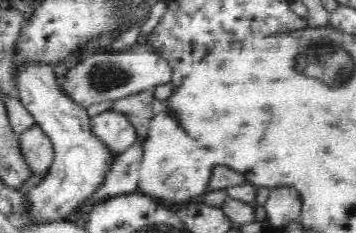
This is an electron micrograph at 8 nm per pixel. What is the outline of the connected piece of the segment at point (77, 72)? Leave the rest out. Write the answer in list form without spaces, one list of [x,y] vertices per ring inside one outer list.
[[[149,50],[140,53],[120,53],[120,55],[92,55],[88,59],[80,59],[76,67],[70,68],[62,81],[61,91],[77,104],[84,108],[102,101],[114,101],[126,96],[143,92],[154,85],[164,85],[171,82],[172,68],[163,57]]]

